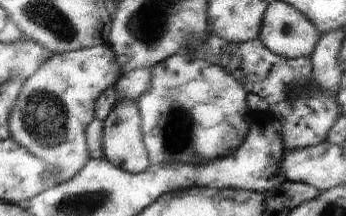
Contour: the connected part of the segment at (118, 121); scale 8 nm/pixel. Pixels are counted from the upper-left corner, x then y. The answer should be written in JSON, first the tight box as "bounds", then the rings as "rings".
{"bounds":[102,101,151,173],"rings":[[[117,101],[102,122],[104,157],[130,173],[146,171],[151,163],[142,141],[137,101]]]}

